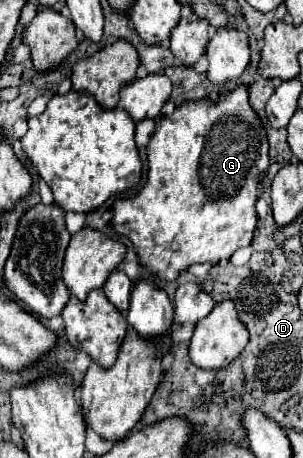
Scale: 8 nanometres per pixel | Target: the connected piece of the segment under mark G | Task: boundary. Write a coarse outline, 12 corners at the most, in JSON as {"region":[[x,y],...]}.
{"region":[[238,85],[158,119],[114,227],[164,281],[252,243],[266,129]]}

